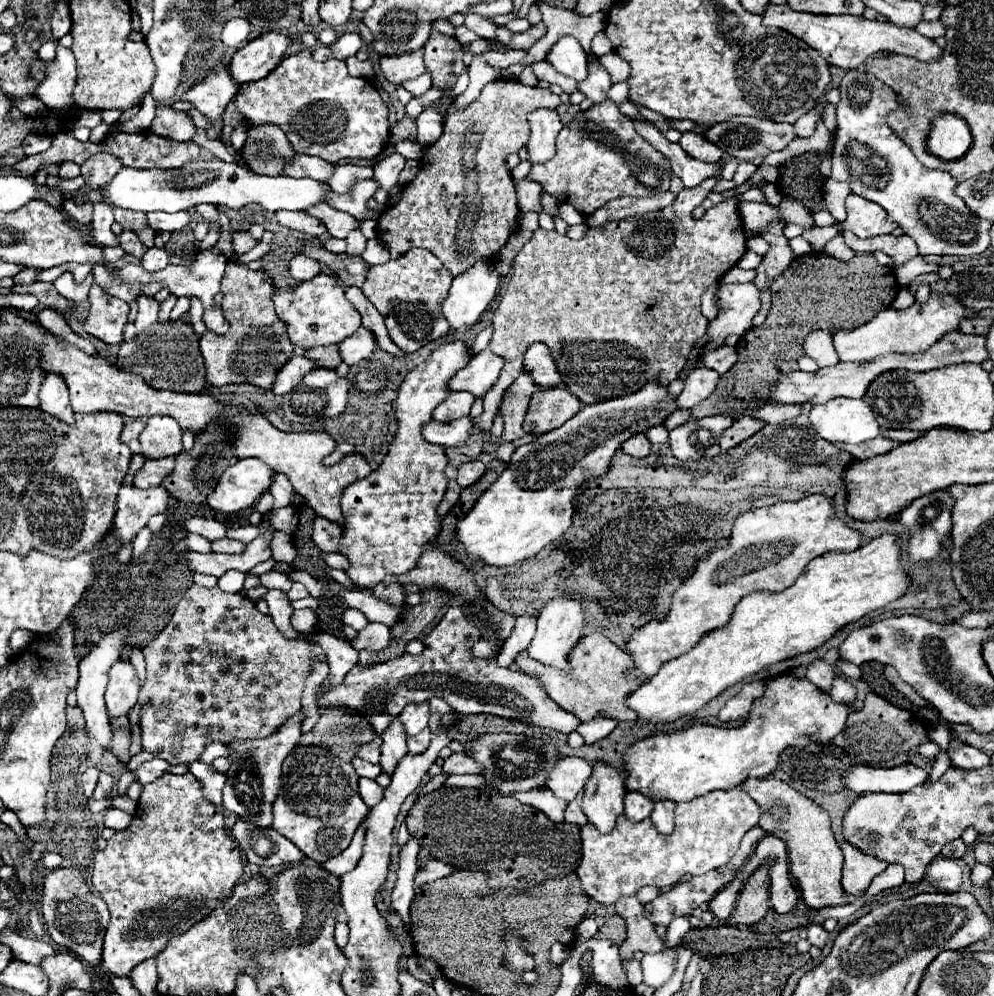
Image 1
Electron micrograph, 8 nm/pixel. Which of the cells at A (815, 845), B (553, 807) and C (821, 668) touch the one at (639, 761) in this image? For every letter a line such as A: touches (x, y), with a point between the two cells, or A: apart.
A: touches (753, 777)
B: apart
C: touches (816, 686)

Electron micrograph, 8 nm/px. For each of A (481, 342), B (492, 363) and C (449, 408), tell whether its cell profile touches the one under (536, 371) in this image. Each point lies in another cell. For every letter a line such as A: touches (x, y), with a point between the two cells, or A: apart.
A: apart
B: apart
C: apart

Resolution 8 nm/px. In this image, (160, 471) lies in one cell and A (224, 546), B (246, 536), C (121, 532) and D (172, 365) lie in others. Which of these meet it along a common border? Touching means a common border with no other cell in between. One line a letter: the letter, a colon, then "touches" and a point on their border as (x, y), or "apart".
A: apart
B: apart
C: touches (145, 488)
D: apart

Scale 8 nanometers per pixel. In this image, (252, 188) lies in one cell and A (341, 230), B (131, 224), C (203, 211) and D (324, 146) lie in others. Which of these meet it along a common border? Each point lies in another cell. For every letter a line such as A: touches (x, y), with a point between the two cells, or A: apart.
A: touches (315, 204)
B: touches (129, 209)
C: touches (204, 203)
D: apart

